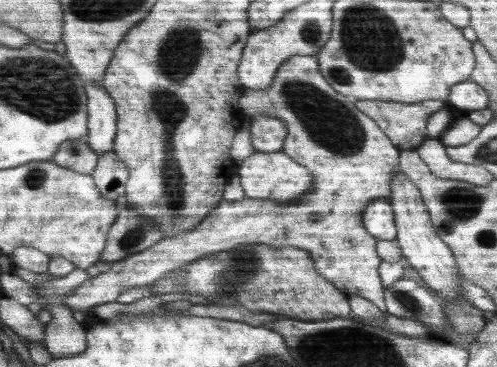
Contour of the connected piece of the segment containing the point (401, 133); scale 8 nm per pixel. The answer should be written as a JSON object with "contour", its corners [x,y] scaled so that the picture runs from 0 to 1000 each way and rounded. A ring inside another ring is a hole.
{"contour":[[[730,270],[716,272],[712,289],[751,322],[779,376],[809,414],[837,409],[859,379],[859,327],[891,283],[867,275],[811,283]]]}

